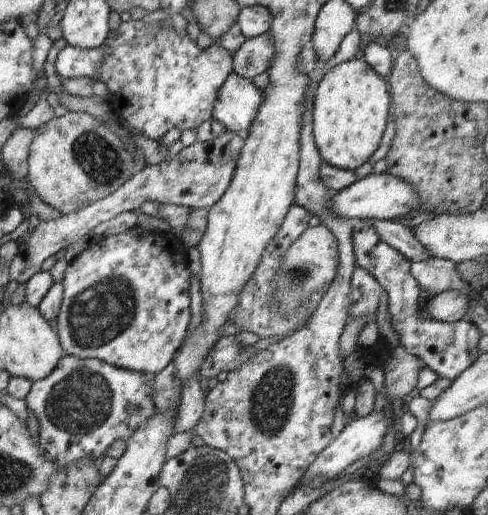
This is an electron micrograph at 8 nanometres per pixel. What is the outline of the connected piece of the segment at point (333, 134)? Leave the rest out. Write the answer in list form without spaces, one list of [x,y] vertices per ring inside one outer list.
[[[353,58],[324,72],[315,92],[313,106],[313,139],[322,161],[330,166],[353,172],[370,161],[385,133],[391,114],[391,102],[387,80],[378,76],[365,60]]]

